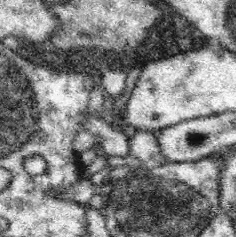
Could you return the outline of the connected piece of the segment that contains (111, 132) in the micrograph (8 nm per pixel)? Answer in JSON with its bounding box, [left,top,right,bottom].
[83,113,129,158]

